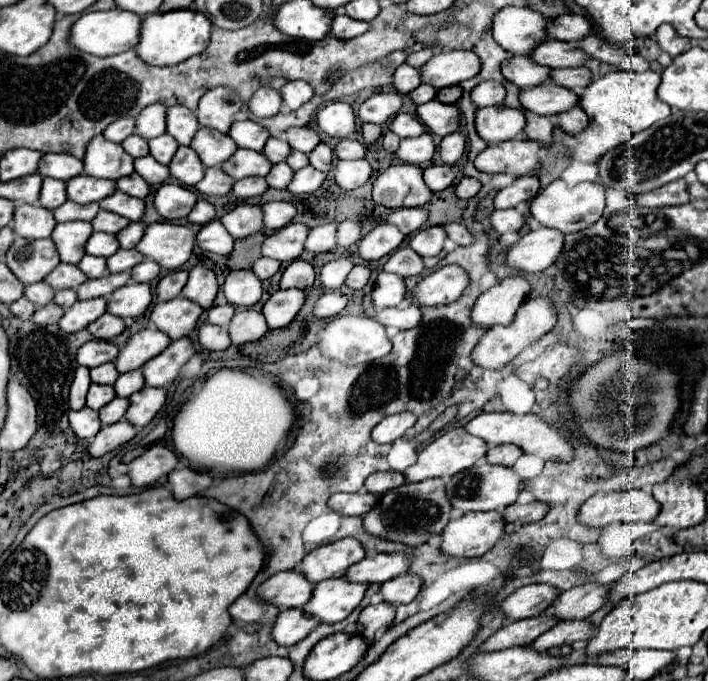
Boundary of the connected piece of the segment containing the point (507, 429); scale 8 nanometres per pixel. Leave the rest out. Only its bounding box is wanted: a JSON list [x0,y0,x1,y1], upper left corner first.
[464,413,574,461]

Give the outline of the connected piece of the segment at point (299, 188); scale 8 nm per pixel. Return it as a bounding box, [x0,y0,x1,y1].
[288,165,326,195]

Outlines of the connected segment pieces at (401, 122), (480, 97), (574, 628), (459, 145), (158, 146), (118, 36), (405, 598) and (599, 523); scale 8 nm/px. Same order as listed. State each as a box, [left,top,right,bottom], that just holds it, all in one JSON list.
[[390,113,426,139],[470,81,504,109],[534,621,592,651],[440,131,466,165],[148,133,178,165],[70,9,140,57],[380,573,422,607],[580,491,660,527]]

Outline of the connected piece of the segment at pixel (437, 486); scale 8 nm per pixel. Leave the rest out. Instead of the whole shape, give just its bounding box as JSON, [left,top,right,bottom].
[362,479,450,547]

